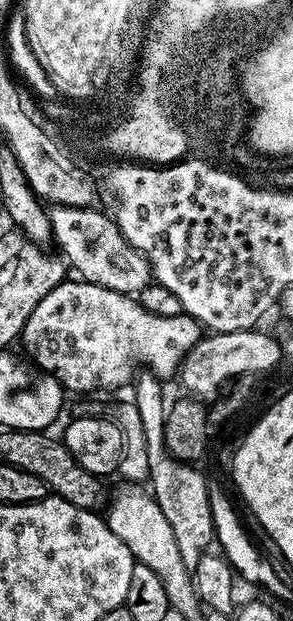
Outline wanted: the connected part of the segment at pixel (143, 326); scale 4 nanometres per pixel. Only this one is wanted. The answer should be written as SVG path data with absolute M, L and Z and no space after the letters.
M67 278L44 298L40 306L32 310L20 337L20 344L26 347L25 355L42 371L61 382L63 389L70 392L94 392L98 387L122 388L131 383L136 376L136 367L145 366L159 378L177 377L186 355L200 339L200 325L191 316L161 316L150 312L138 303L133 295L108 290L104 286L87 284L81 278Z

